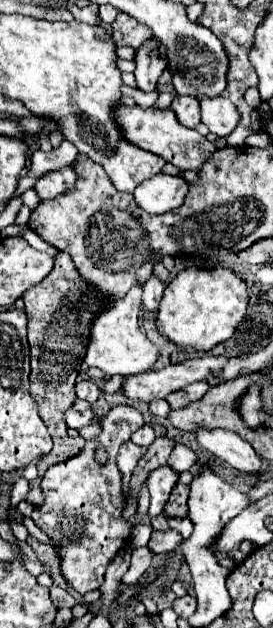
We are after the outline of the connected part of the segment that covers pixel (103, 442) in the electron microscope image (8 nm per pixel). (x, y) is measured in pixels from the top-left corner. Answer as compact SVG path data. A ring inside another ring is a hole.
M116 405L102 417L102 433L98 439L88 441L86 449L78 453L76 457L52 465L44 477L42 477L42 491L46 495L44 503L34 509L32 519L34 523L50 535L62 549L62 573L66 581L80 593L94 591L104 581L104 571L108 563L128 547L132 523L122 519L122 507L124 507L124 495L120 485L120 471L116 467L116 455L120 449L120 443L114 443L112 439L126 439L130 441L132 433L138 431L144 425L144 417L138 409L130 405ZM96 447L102 447L108 451L108 461L100 465L94 455Z

